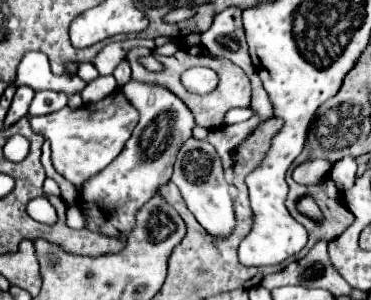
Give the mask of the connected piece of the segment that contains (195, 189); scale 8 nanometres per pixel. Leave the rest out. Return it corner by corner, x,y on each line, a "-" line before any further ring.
189,139
177,155
171,181
179,187
187,209
195,215
195,219
201,223
201,227
209,235
221,237
221,239
231,235
231,231
235,227
233,201
231,201
231,193
229,193
229,185
223,177
221,159
219,159
217,151
213,149
213,145
209,145
207,141

